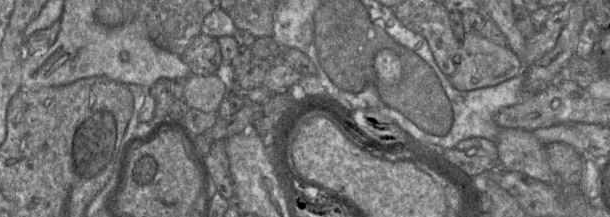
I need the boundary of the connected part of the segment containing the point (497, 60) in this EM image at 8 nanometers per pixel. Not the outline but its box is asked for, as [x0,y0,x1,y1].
[449,33,523,91]

